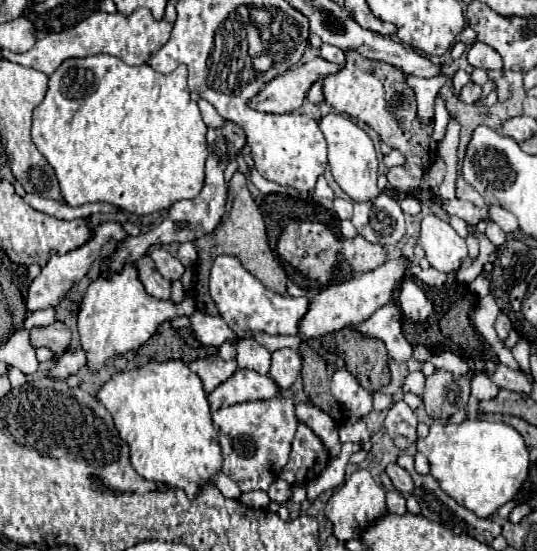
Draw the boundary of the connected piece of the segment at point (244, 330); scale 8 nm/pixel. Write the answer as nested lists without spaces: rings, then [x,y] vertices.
[[[219,255],[213,261],[211,277],[209,277],[209,293],[217,305],[219,315],[225,323],[235,331],[237,337],[253,337],[257,333],[267,335],[297,335],[299,317],[307,311],[307,297],[289,297],[269,291],[259,279],[255,279],[237,257]]]

